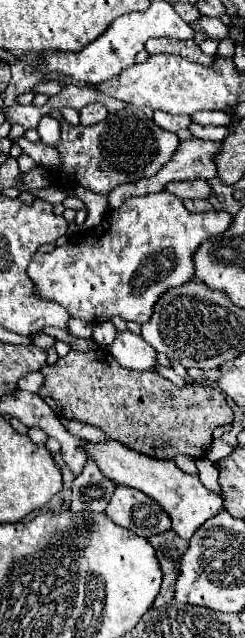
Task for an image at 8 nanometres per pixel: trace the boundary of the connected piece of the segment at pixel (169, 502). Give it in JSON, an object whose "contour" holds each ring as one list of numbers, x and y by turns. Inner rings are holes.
{"contour":[[107,440,105,444,87,442,87,452,89,452,91,460,97,460,101,472,107,478,111,478,113,482,117,482,121,486,133,486,133,488,145,492,147,496,151,496,153,500,157,500,161,504,161,508,169,514,169,518,173,522,173,530,185,540,189,540,205,520,223,512,221,496,213,490,207,490,201,484,197,474,183,472,175,464,175,460,155,460,155,458,139,454,115,440]]}

